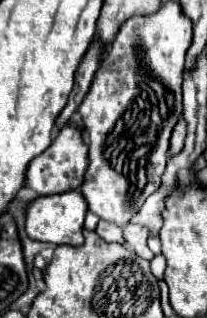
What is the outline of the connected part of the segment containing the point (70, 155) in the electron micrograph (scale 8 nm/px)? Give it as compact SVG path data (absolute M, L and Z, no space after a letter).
M71 120L55 136L55 140L51 142L49 150L45 150L45 154L39 154L29 164L29 170L27 170L27 176L25 176L25 186L35 190L39 196L41 194L59 194L59 192L77 190L81 186L85 170L87 170L87 150L89 150L89 146L83 140L81 126Z

